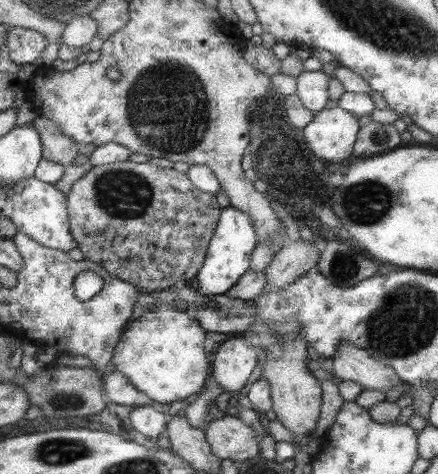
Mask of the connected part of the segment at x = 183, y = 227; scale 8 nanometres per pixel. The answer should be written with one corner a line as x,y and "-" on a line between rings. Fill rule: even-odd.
128,159
90,167
73,182
66,197
71,234
83,258
103,267
112,277
137,285
137,289
149,293
167,289
175,281
197,276
204,265
211,235
215,235
215,225
222,210
213,194
191,185
183,172
173,171
170,167
161,168
149,161
134,163

